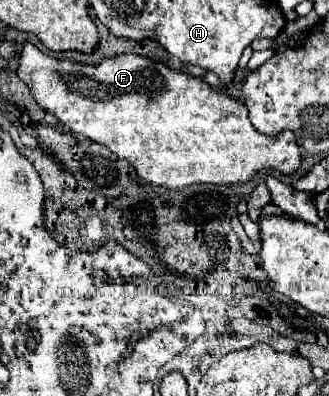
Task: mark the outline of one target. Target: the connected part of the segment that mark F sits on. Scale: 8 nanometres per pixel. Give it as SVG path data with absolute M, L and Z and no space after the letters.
M26 41L18 53L16 73L28 85L36 103L42 105L42 109L50 111L66 129L80 133L94 143L106 145L114 155L130 161L136 173L152 185L166 189L184 189L192 183L232 185L248 181L260 169L276 169L290 175L300 167L302 161L302 149L298 147L294 133L288 129L274 137L258 133L252 127L248 109L242 101L236 101L226 93L212 89L198 77L170 69L168 65L152 61L148 57L124 53L88 65L74 59L58 59L46 55L36 45Z

